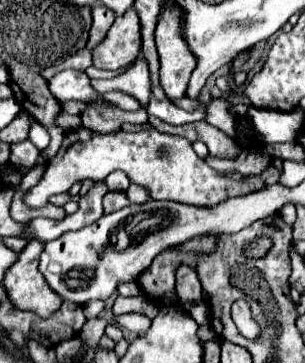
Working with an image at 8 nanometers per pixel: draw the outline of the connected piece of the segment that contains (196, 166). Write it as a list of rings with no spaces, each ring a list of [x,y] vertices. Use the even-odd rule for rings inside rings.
[[[85,126],[65,132],[63,146],[55,158],[47,162],[45,176],[41,182],[31,188],[25,196],[25,202],[31,208],[41,208],[53,194],[67,192],[77,180],[105,180],[113,170],[123,170],[131,184],[143,186],[151,200],[173,200],[185,202],[191,206],[211,208],[231,196],[243,196],[263,190],[265,182],[259,176],[247,176],[243,180],[233,180],[227,174],[219,174],[199,158],[189,140],[181,136],[161,134],[153,128],[145,132],[93,132]]]

